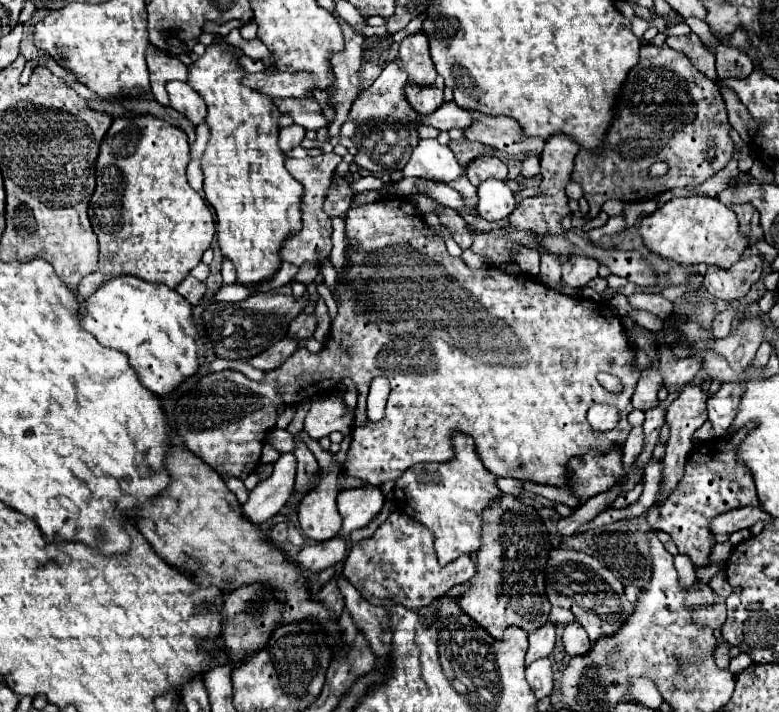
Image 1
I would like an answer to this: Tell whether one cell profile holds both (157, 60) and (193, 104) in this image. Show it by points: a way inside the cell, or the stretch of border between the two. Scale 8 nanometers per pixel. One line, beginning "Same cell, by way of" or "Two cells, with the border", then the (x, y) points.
Two cells, with the border (170, 106), (170, 99), (166, 90), (167, 83), (169, 83), (169, 81), (187, 82)

